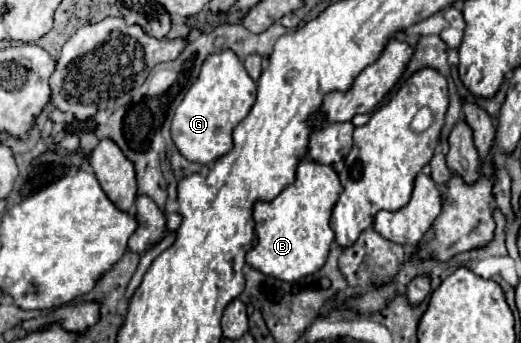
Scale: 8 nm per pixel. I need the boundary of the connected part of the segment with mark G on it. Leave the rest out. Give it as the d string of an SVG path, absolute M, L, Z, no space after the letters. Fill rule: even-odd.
M224 49L220 53L212 53L206 57L198 79L192 83L192 87L188 89L186 97L182 99L182 103L178 105L174 119L172 119L172 141L176 143L178 151L194 163L212 163L214 159L226 155L232 149L232 131L234 127L248 115L248 111L252 109L256 101L256 83L250 79L250 75L246 73L242 61L236 57L236 53L232 53L230 49Z

